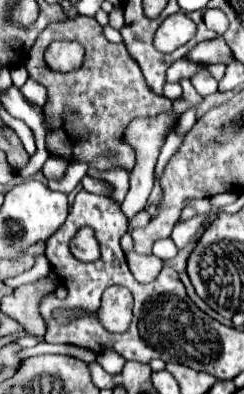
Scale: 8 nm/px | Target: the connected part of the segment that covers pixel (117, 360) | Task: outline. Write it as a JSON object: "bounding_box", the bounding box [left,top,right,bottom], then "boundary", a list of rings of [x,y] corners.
{"bounding_box":[97,352,125,374],"boundary":[[[101,352],[101,354],[97,354],[97,362],[99,362],[109,374],[117,374],[117,372],[123,368],[125,358],[119,356],[117,352]]]}

